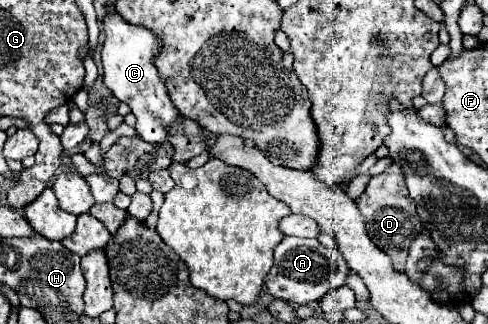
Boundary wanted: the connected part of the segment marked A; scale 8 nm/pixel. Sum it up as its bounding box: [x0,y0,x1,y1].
[265,237,351,305]

